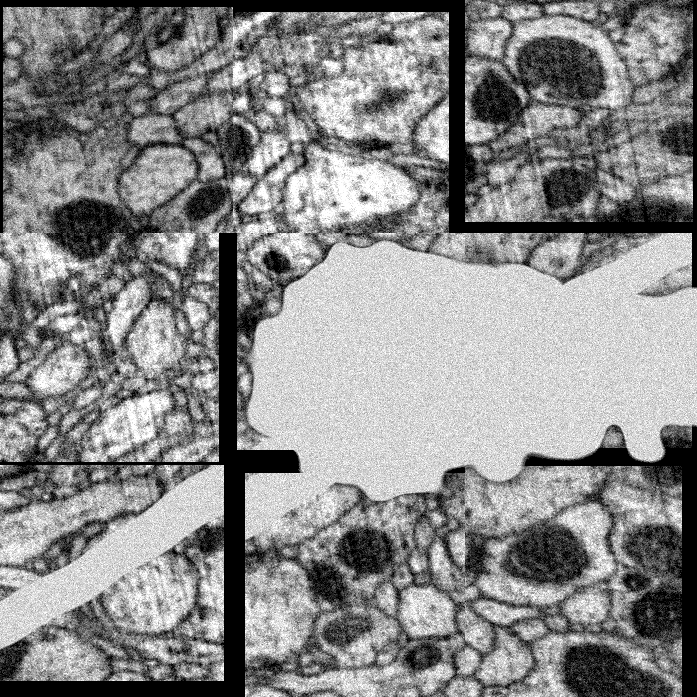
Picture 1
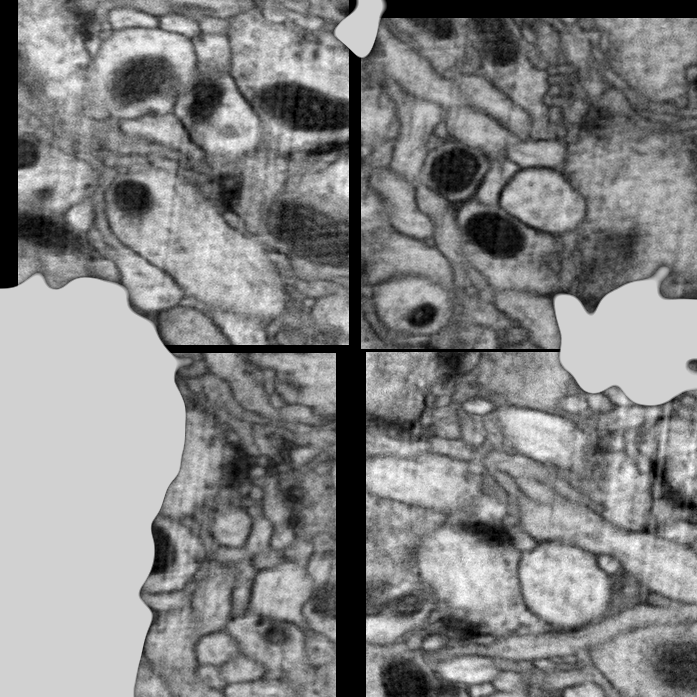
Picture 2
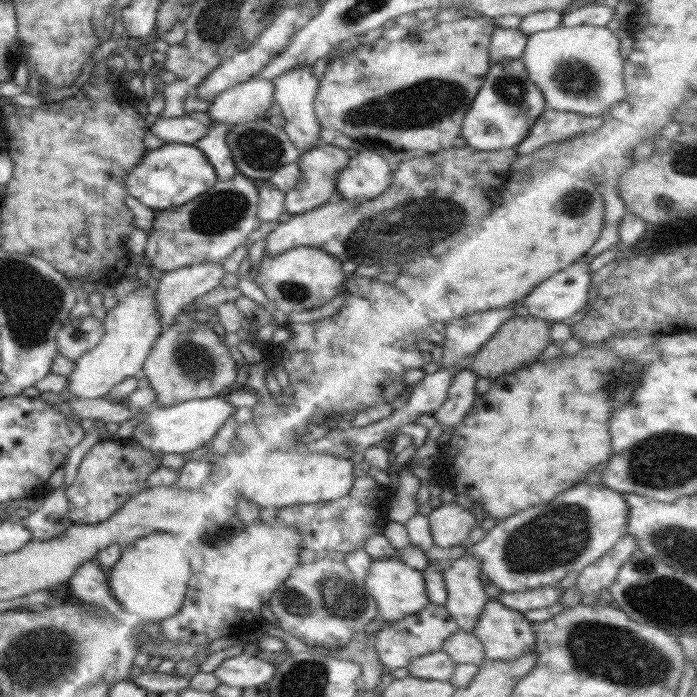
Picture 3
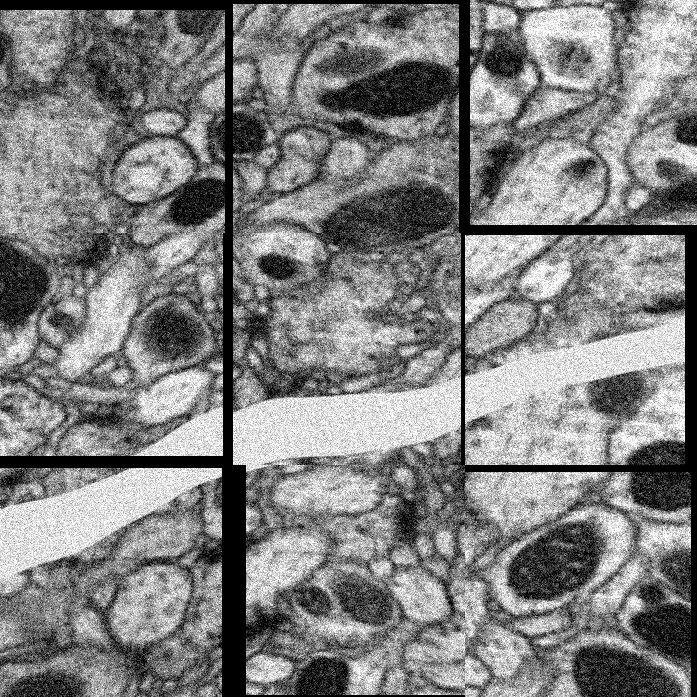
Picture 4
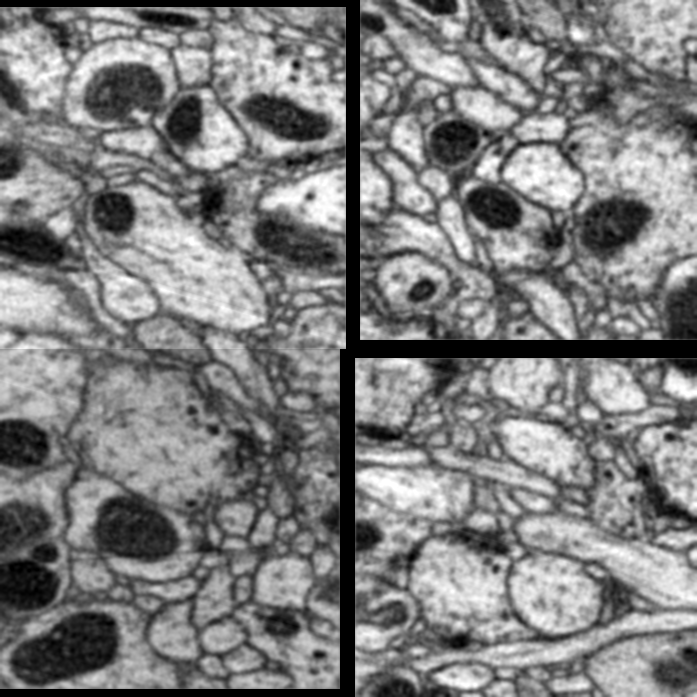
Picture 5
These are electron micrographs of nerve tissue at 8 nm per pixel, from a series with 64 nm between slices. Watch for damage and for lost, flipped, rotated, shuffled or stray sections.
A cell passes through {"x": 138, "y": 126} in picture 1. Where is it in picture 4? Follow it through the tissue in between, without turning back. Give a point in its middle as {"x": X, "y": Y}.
{"x": 161, "y": 121}

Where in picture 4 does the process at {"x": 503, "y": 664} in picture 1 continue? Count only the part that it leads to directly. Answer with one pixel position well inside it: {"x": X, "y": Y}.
{"x": 503, "y": 649}

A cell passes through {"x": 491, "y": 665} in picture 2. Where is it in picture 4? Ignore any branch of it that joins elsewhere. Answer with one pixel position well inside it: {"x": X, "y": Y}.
{"x": 266, "y": 669}

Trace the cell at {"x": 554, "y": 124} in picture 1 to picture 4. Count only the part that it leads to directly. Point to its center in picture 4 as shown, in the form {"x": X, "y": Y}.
{"x": 543, "y": 105}

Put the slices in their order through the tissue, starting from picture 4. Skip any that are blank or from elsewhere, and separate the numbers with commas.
4, 3, 2, 5, 1

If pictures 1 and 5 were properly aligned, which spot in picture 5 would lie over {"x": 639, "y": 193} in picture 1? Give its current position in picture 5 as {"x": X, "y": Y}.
{"x": 43, "y": 222}

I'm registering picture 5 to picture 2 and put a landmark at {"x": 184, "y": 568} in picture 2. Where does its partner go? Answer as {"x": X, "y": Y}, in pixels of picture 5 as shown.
{"x": 188, "y": 556}

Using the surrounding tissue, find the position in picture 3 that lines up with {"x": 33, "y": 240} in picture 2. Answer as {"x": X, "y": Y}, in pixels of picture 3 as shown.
{"x": 676, "y": 249}

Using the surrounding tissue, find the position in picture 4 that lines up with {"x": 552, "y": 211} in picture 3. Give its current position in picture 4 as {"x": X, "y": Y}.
{"x": 557, "y": 180}

